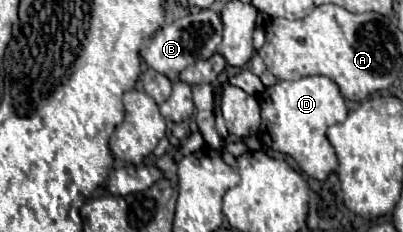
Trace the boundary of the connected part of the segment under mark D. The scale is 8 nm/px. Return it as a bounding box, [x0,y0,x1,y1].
[259,76,347,180]

